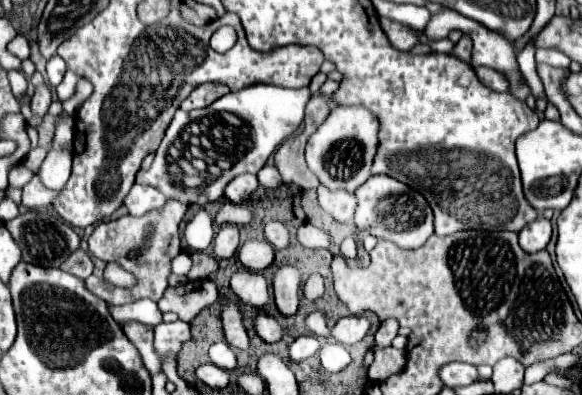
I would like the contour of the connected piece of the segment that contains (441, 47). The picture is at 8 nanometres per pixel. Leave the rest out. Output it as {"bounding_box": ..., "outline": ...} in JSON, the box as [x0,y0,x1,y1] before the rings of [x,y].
{"bounding_box":[422,37,456,53],"outline":[[[424,37],[424,41],[422,43],[428,43],[430,45],[430,49],[432,51],[436,51],[436,53],[452,53],[454,51],[454,47],[456,47],[456,43],[452,43],[450,39],[442,39],[442,41],[428,41],[426,37]]]}

